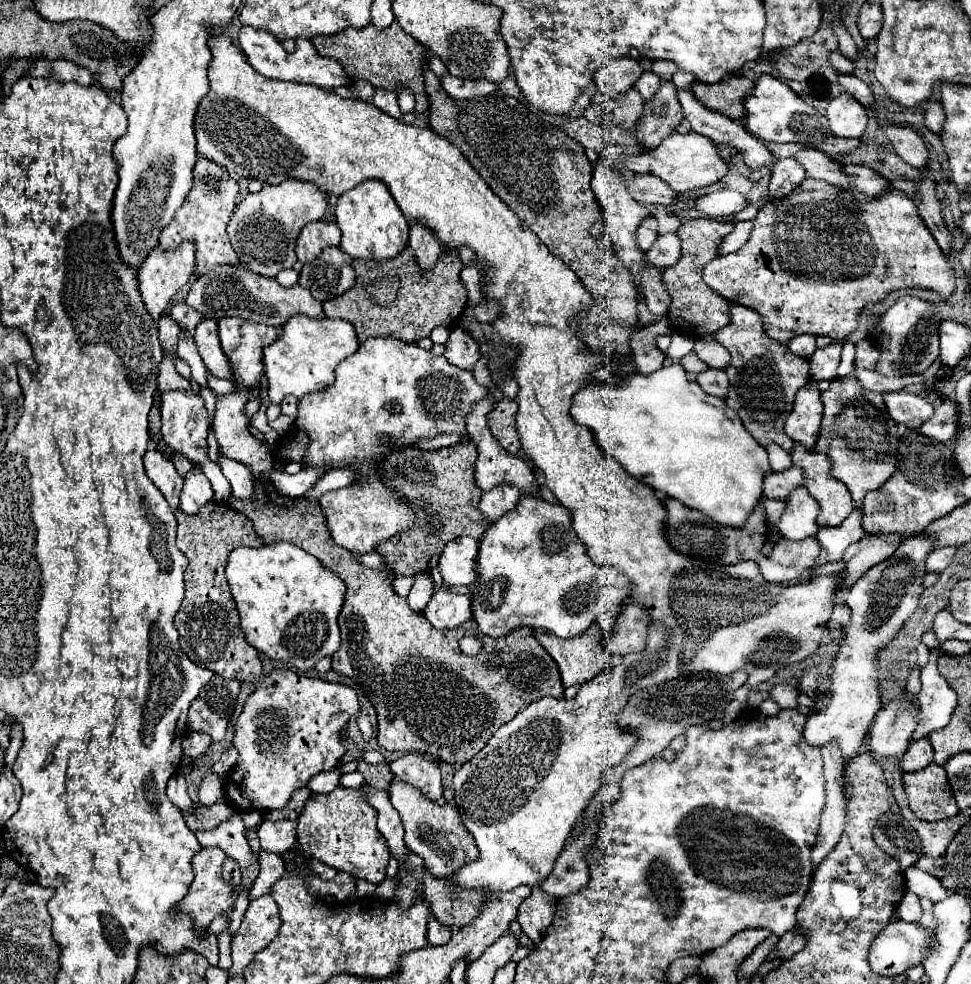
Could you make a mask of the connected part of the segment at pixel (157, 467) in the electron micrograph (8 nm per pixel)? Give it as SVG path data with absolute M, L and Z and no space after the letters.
M147 449L145 457L143 457L143 465L145 465L147 477L163 493L169 507L177 509L179 495L183 489L183 479L179 477L175 465L167 457L163 457L163 453L159 449Z

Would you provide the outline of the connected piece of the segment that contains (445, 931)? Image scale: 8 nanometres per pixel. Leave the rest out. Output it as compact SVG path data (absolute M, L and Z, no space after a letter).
M435 917L427 923L427 941L429 945L445 945L451 939L451 929L441 925Z

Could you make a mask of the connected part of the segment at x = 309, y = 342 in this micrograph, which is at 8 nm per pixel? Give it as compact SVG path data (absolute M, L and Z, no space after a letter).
M301 313L283 323L281 337L263 347L263 367L271 403L281 403L285 395L303 397L323 391L335 381L335 367L359 349L359 341L351 323L343 319L309 319Z

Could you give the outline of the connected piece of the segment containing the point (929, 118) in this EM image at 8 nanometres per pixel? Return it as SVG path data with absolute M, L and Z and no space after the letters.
M929 99L927 103L923 103L923 115L925 115L925 127L929 131L933 131L935 135L943 133L943 121L945 121L945 113L939 101Z

